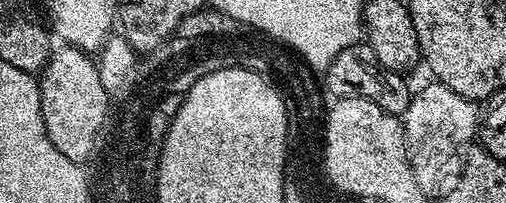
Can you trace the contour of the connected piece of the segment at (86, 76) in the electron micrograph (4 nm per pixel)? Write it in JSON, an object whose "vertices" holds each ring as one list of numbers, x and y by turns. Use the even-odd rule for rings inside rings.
{"vertices":[[73,45,56,47,53,48,52,56,44,65,38,80,40,82,40,102,52,139,69,157,84,157,84,154,89,151,89,146,92,145,93,133,96,133,101,117,109,109,106,91,103,90,102,79,99,78,97,62,92,60,84,50,76,49]]}

